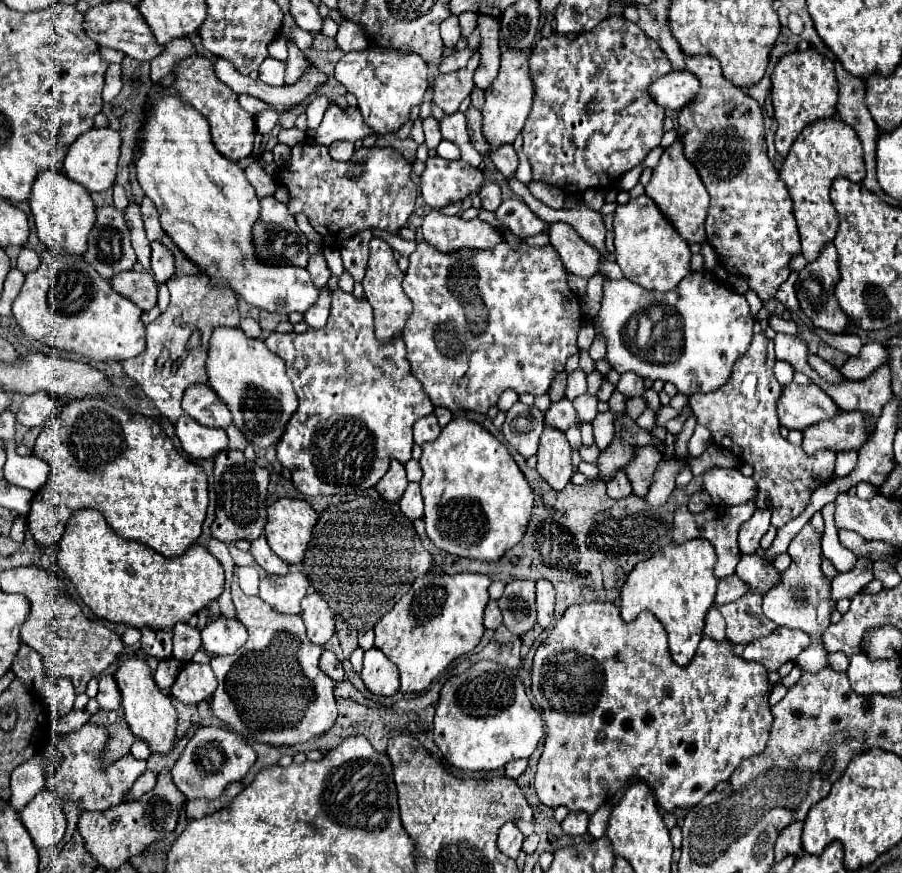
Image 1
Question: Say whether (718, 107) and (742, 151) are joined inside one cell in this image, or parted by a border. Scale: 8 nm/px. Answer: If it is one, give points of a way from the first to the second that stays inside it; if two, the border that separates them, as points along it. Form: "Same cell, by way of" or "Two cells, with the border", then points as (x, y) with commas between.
Same cell, by way of (730, 129)

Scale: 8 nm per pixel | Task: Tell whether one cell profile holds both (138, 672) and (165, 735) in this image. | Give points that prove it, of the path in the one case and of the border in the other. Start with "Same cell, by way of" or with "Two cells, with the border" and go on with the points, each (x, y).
Same cell, by way of (153, 715)

